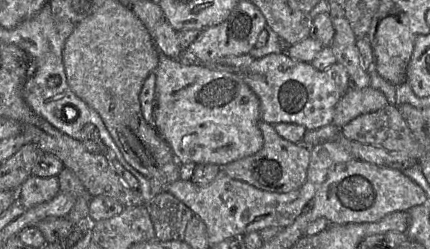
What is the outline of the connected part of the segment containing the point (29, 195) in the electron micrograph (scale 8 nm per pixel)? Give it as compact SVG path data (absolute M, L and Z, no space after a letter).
M29 176L17 191L17 201L26 209L52 200L60 192L58 178Z

